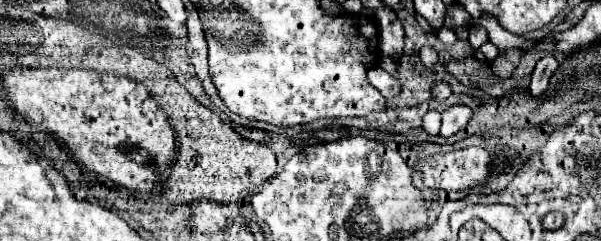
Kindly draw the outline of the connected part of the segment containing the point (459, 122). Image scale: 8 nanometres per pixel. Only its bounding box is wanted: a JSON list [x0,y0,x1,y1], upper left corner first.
[440,104,472,138]

